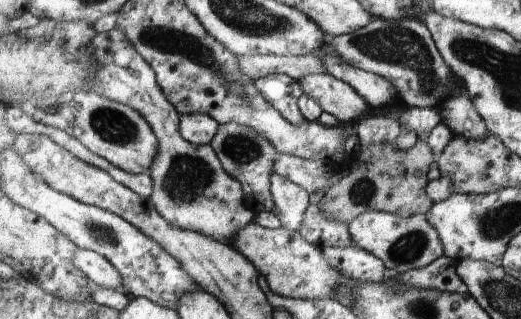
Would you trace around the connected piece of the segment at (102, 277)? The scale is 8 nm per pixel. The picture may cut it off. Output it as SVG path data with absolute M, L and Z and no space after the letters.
M81 248L74 257L74 262L95 285L123 291L124 279L119 270L106 257L103 257L103 254Z

